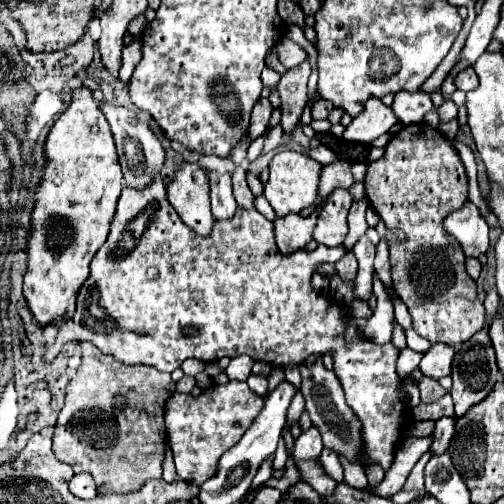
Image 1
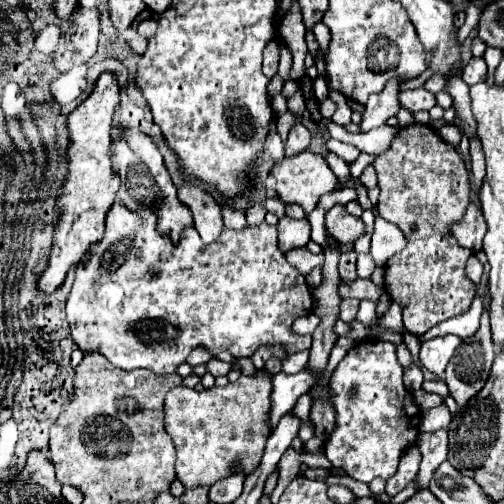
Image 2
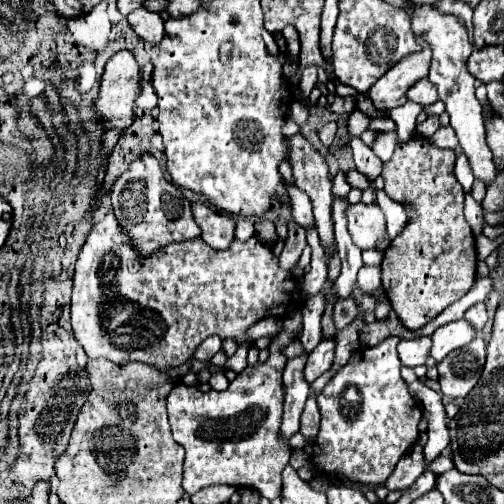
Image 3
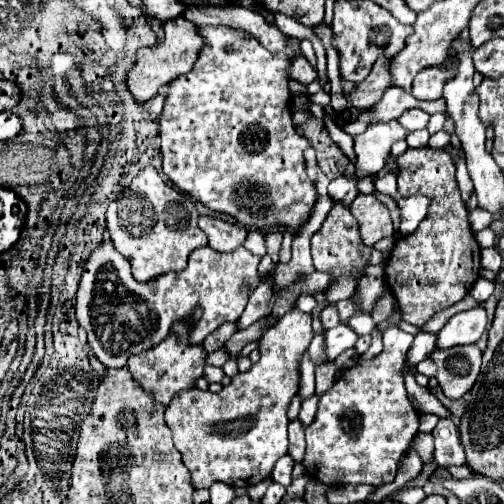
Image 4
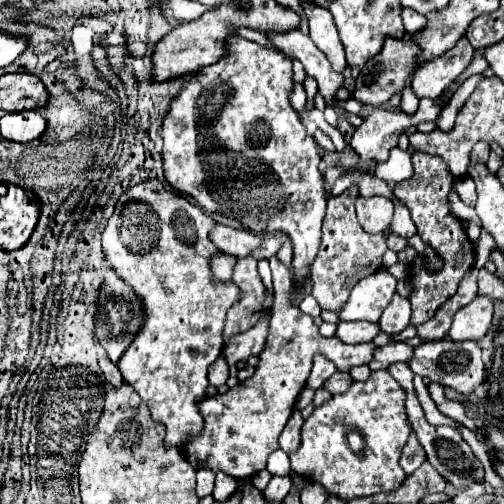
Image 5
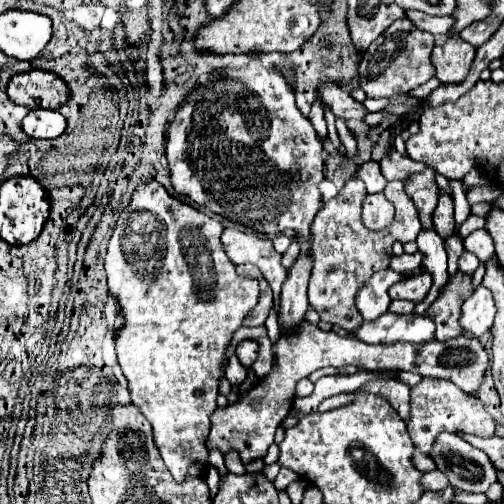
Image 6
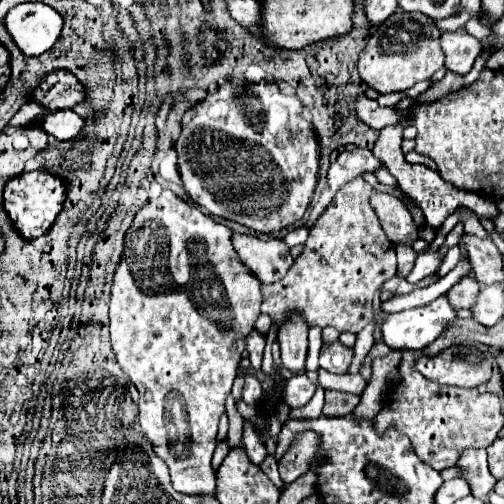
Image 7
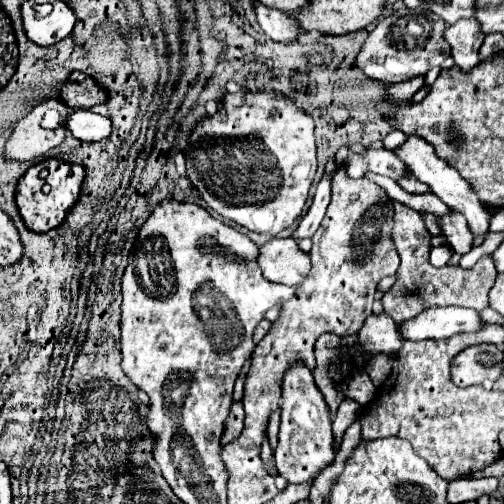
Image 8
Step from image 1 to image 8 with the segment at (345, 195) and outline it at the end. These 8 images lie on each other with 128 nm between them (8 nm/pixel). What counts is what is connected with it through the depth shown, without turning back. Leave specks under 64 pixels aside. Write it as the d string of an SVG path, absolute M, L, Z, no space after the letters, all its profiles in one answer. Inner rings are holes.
M394 202L394 228L392 228L392 242L400 254L400 268L398 268L398 280L396 284L384 294L382 304L384 312L396 322L402 324L404 320L410 320L424 308L436 308L436 306L468 306L474 310L484 310L488 306L488 288L492 288L496 280L496 268L492 262L492 256L482 256L478 264L470 270L462 270L458 266L444 266L434 268L428 262L430 256L430 232L424 226L422 216L412 210L406 204Z

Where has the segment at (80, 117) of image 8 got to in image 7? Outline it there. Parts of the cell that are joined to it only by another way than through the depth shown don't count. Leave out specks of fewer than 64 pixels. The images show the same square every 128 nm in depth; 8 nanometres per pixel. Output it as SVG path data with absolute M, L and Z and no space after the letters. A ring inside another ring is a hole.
M50 112L40 120L40 126L46 134L54 136L56 140L72 140L80 134L84 128L84 118L80 118L76 112Z

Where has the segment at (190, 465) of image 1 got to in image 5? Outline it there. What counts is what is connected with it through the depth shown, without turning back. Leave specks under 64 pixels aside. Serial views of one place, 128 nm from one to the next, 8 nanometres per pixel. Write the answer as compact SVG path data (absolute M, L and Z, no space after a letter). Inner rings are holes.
M274 254L270 258L270 268L272 268L272 286L274 286L274 306L272 306L272 320L270 320L270 332L266 336L266 344L264 350L260 352L260 362L256 366L256 372L244 380L238 382L234 388L230 388L226 394L216 394L216 396L206 396L198 402L200 406L200 414L204 418L204 428L198 436L188 436L184 442L184 456L186 460L196 468L208 468L212 472L224 472L232 478L252 478L256 476L260 470L266 468L266 460L268 456L278 448L278 436L282 434L296 398L300 394L300 390L306 386L306 380L310 376L310 368L312 368L312 356L316 352L324 354L328 360L332 360L336 364L336 368L340 372L348 372L352 366L358 364L368 364L372 360L372 352L374 352L374 344L344 344L336 338L324 338L318 332L318 326L312 322L312 318L304 312L300 312L300 308L296 308L294 304L290 304L290 288L292 288L292 270L288 266L284 266L278 256Z

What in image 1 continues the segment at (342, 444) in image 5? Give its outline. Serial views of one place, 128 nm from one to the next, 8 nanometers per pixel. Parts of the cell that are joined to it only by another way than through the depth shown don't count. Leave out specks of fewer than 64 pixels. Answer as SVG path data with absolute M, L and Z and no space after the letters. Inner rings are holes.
M154 174L152 176L152 182L138 190L138 188L130 188L126 186L124 188L124 194L120 196L118 200L118 206L116 206L116 214L114 214L114 220L110 224L110 234L108 234L108 240L104 242L104 246L98 250L98 254L94 256L92 264L90 264L90 278L88 282L84 284L84 288L80 290L80 296L78 296L78 302L76 302L76 312L74 312L74 318L68 320L68 324L62 324L60 330L58 330L58 336L56 336L56 342L54 346L62 346L66 342L72 342L72 340L78 340L78 342L92 342L94 346L98 346L100 350L116 356L120 362L124 364L146 364L146 366L154 366L162 372L174 372L176 368L180 368L180 364L186 360L186 358L196 358L196 360L202 360L202 362L218 362L220 358L228 356L228 358L236 358L240 354L248 354L252 360L260 360L260 362L266 362L266 364L272 364L272 366L286 366L286 364L303 364L312 354L324 355L328 352L332 353L334 358L334 374L338 376L344 392L346 392L346 402L348 406L356 412L356 416L360 418L362 422L362 436L364 436L364 442L366 442L366 456L364 460L360 462L348 462L348 460L342 460L340 456L340 462L344 466L344 480L346 484L350 484L352 488L366 488L368 486L368 480L366 480L366 472L364 472L364 466L362 464L370 464L370 462L378 462L382 464L384 470L388 470L392 466L392 460L394 460L394 448L396 444L400 442L402 438L402 428L406 428L410 424L410 416L404 414L404 412L410 412L410 406L406 406L404 402L400 402L398 398L398 386L400 386L400 380L398 380L398 374L396 374L396 360L398 360L398 354L400 350L394 346L394 344L384 344L384 346L378 346L374 342L368 342L368 340L354 340L354 342L346 342L346 312L344 312L344 306L338 304L338 302L332 302L330 300L330 294L326 292L318 292L314 286L312 286L312 276L316 274L318 266L324 264L324 262L336 262L344 256L344 246L336 246L336 248L324 248L322 244L314 250L314 252L292 252L292 254L280 254L275 243L274 238L274 224L268 220L266 216L262 216L258 210L244 210L244 208L238 208L236 214L228 220L216 220L214 226L212 226L212 232L210 236L196 236L196 232L192 228L188 228L180 218L178 214L174 212L174 208L168 204L166 200L166 186L162 182L162 176L160 174ZM138 214L146 214L148 220L146 220L146 226L144 226L144 232L140 236L134 236L132 234L132 228L130 228L130 222L138 216ZM106 318L110 318L116 328L120 330L112 330L112 332L106 332Z

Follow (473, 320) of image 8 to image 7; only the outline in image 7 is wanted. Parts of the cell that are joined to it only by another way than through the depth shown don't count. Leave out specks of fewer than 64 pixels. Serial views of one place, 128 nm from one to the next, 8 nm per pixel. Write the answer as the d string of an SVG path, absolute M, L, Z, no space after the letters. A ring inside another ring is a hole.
M444 294L426 306L386 316L382 322L382 342L394 350L422 350L430 346L442 328L448 326L448 320L454 318L456 312Z

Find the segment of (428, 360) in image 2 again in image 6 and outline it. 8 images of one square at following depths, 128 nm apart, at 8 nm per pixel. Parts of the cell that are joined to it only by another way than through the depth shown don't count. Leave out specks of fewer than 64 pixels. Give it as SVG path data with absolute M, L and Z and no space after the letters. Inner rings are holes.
M478 286L476 292L462 304L460 326L466 336L480 338L482 334L490 332L494 324L494 314L496 306L492 300L492 292L488 292L488 288L484 286Z

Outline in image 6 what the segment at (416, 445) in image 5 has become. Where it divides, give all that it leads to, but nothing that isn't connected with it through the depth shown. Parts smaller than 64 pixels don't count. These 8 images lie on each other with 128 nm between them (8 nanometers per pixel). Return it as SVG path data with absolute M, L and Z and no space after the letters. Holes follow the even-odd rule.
M384 378L384 380L370 380L364 384L366 392L384 394L388 402L396 408L396 412L408 422L410 416L410 386L396 378ZM414 448L412 464L414 464L420 472L430 472L430 470L434 470L434 468L436 468L436 466L434 466L434 462L432 462L432 458L428 458L428 454L420 452L418 448Z

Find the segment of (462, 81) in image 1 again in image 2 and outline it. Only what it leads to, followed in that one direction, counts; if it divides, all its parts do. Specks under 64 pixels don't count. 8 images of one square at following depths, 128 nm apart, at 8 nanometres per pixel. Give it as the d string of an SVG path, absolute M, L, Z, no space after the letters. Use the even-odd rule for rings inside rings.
M474 58L470 60L466 66L464 66L464 72L462 72L462 80L466 84L476 84L480 80L486 80L486 72L488 72L488 66L484 62L484 58Z

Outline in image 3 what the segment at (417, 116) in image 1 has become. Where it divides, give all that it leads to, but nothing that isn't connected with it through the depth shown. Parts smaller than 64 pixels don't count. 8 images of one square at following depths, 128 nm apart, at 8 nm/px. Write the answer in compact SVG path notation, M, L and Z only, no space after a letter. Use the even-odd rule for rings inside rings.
M420 80L416 82L408 92L406 92L408 100L416 102L416 104L422 104L422 106L428 106L428 104L434 104L438 100L438 92L436 92L436 86L432 86L430 80Z

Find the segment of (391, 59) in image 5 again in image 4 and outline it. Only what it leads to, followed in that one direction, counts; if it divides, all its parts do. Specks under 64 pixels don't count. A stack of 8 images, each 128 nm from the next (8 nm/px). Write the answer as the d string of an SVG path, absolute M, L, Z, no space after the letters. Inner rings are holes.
M390 60L376 62L366 80L354 86L354 90L350 92L350 106L358 110L368 110L382 98L388 88L388 64Z

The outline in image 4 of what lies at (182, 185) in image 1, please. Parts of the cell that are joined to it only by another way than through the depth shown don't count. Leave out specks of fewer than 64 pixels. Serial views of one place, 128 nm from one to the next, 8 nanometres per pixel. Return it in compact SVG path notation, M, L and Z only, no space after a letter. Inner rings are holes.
M200 216L198 226L208 236L208 246L214 248L216 252L232 252L234 248L242 246L246 238L246 230L242 226L212 216Z

